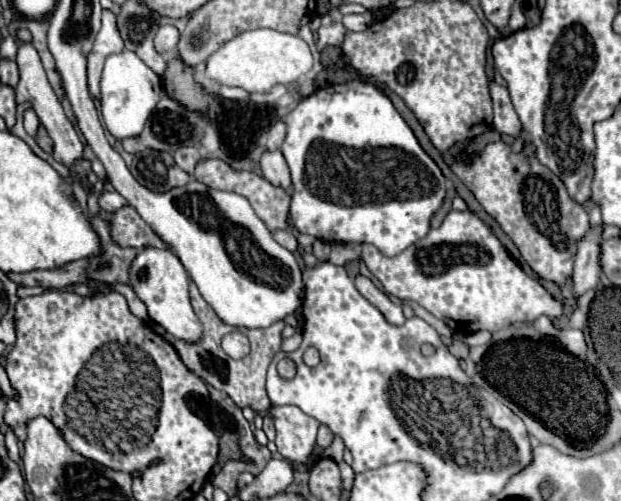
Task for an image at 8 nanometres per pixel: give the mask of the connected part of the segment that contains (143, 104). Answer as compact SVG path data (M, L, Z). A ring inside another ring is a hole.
M123 49L121 53L107 57L101 77L101 115L105 127L115 139L137 137L143 131L143 125L151 111L155 109L161 95L163 95L161 77L155 75L135 53Z

